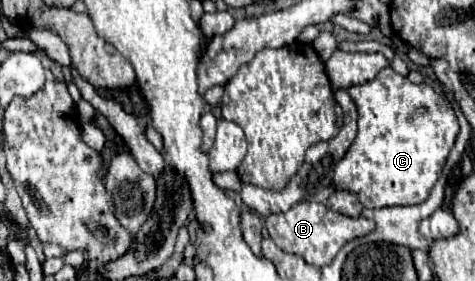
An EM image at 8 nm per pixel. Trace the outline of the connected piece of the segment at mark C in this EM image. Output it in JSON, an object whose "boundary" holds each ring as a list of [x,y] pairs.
{"boundary":[[[392,67],[382,69],[378,77],[374,77],[366,85],[350,87],[348,93],[352,95],[358,107],[358,135],[348,153],[336,163],[334,169],[336,187],[354,193],[358,201],[368,209],[422,203],[428,197],[434,183],[438,181],[446,157],[458,135],[458,121],[450,103],[442,95],[438,95],[432,87],[424,83],[414,85],[408,81],[408,77],[398,75]]]}

